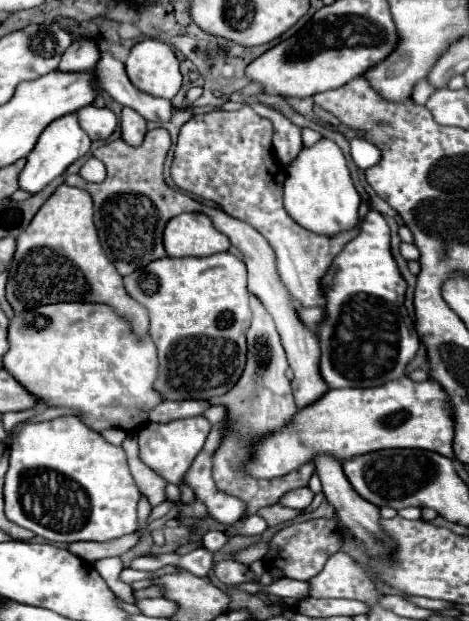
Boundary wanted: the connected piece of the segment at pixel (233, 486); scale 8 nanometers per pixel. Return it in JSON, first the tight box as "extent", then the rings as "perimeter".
{"extent":[209,296,315,518],"perimeter":[[[251,296],[251,312],[253,312],[253,320],[251,320],[251,328],[247,332],[247,364],[245,364],[245,370],[243,370],[239,382],[227,394],[209,400],[211,406],[223,404],[227,408],[225,436],[223,436],[219,448],[213,454],[213,480],[215,480],[217,490],[245,502],[247,508],[245,508],[243,518],[249,518],[249,516],[257,514],[259,508],[277,504],[285,496],[285,492],[289,492],[293,488],[307,486],[311,474],[315,472],[313,462],[303,464],[293,474],[285,474],[285,478],[271,478],[271,480],[253,478],[245,470],[245,464],[251,458],[251,446],[255,442],[259,442],[253,436],[265,436],[269,432],[281,430],[297,414],[291,384],[285,376],[289,364],[287,364],[287,358],[285,358],[285,350],[281,346],[279,334],[273,326],[273,318],[269,316],[269,312],[263,308],[263,304],[255,296]]]}

